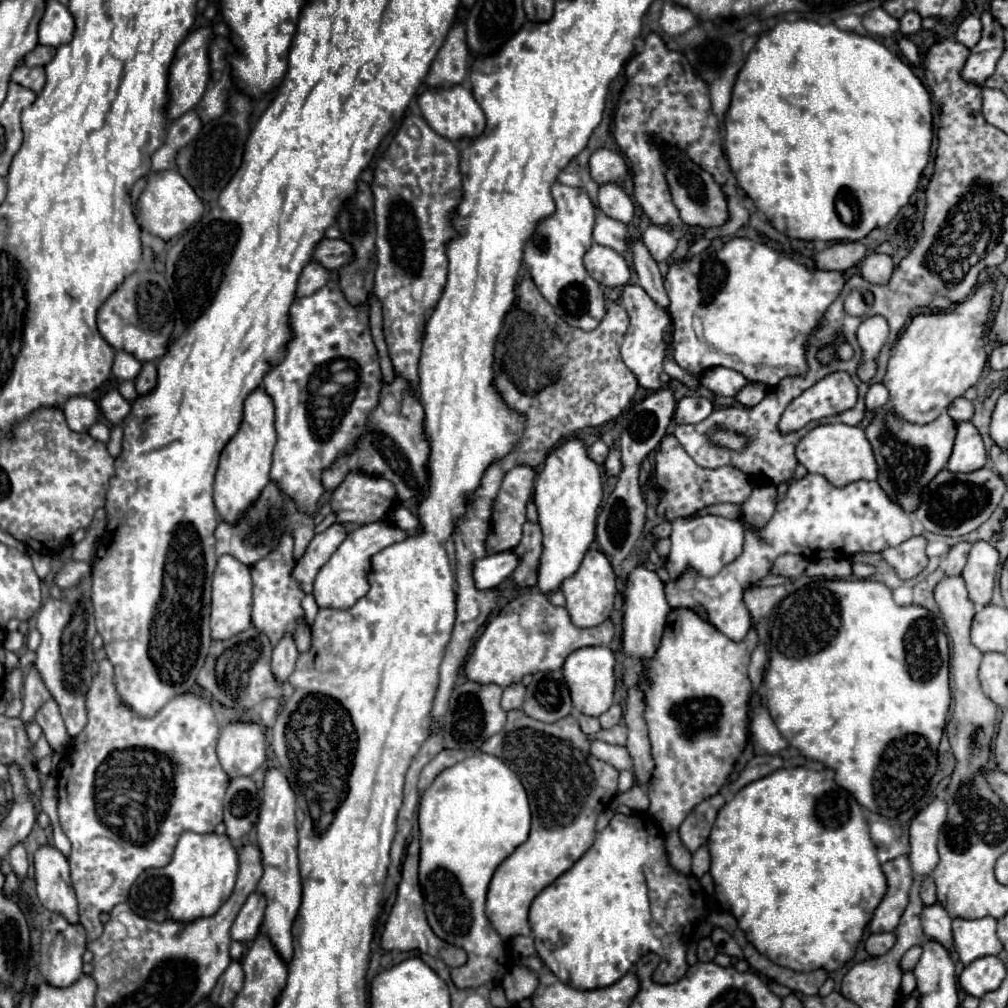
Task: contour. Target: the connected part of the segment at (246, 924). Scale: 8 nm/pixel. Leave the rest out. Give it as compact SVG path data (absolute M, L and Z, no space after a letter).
M252 893L244 907L240 909L238 917L234 919L234 925L230 929L232 939L236 941L252 941L262 925L264 919L264 909L266 909L266 897L262 893Z

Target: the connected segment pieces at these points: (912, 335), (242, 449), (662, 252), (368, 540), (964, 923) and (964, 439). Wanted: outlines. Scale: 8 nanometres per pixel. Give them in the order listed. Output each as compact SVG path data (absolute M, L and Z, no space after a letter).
M990 277L962 303L940 313L918 313L904 329L896 351L888 361L884 385L890 391L888 407L906 421L930 423L968 387L972 387L988 361L986 355L986 321L990 317L994 279Z
M256 387L244 401L244 417L238 427L238 433L226 443L220 453L220 463L214 481L214 505L220 519L230 523L238 521L244 509L258 499L262 487L270 481L274 443L274 403L262 387Z
M650 225L642 233L642 239L658 263L666 261L670 257L670 253L674 253L674 249L676 249L676 239L672 237L672 233L658 225Z
M376 521L368 525L360 525L352 533L346 535L346 539L340 543L340 547L334 551L334 555L328 559L328 563L320 569L316 581L314 581L314 599L318 607L334 607L334 609L348 609L352 607L360 597L368 593L368 581L366 573L370 567L370 557L378 553L380 549L406 539L406 531L398 529L396 525L388 521Z
M954 919L952 935L958 959L964 965L970 965L978 957L998 955L1002 951L1002 943L996 937L996 919Z
M970 421L958 423L956 443L948 459L948 469L954 473L970 473L986 465L986 449L978 429Z

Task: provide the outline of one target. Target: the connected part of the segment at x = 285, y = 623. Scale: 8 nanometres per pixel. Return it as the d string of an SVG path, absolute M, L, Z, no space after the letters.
M282 537L280 547L272 551L268 557L252 565L252 581L254 581L254 611L252 611L252 623L258 631L266 633L276 645L284 633L294 633L296 621L304 617L304 611L300 607L300 601L304 597L298 583L290 577L290 571L294 567L292 557L292 537Z

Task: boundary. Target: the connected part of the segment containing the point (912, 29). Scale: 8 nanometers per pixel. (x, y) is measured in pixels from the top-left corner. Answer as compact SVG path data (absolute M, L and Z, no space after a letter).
M908 11L902 19L900 19L900 33L902 35L912 35L922 27L922 17L916 11Z

